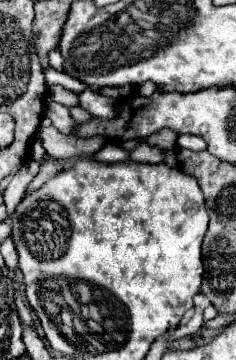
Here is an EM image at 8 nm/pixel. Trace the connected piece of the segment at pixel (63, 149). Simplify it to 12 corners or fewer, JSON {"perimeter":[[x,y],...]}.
{"perimeter":[[42,126],[38,138],[52,160],[92,156],[102,138]]}

